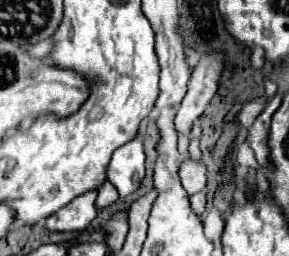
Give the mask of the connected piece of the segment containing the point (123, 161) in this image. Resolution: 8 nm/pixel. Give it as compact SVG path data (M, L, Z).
M142 136L134 138L132 142L114 152L114 158L108 166L108 180L114 184L120 198L126 198L140 188L146 170L144 160L146 154L142 148Z

